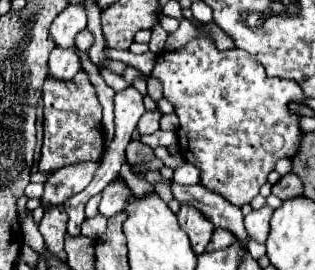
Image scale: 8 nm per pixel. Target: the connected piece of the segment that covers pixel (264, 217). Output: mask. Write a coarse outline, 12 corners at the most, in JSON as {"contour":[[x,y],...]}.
{"contour":[[263,206],[245,216],[251,240],[263,244],[273,208]]}

